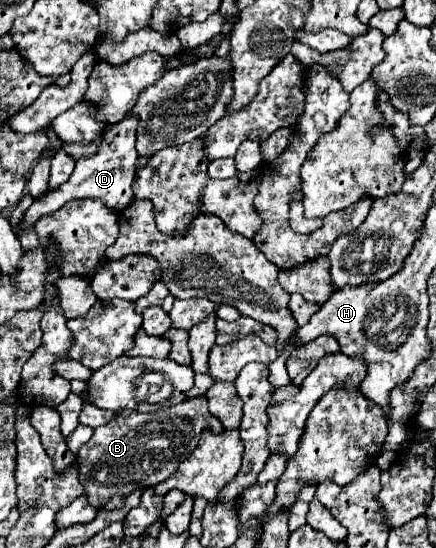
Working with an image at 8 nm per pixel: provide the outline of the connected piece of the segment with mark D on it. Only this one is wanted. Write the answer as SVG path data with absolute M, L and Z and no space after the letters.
M126 114L124 120L120 120L116 124L108 124L106 132L100 138L96 154L92 154L88 158L80 158L76 162L72 176L64 184L60 184L58 188L44 194L44 198L36 198L34 204L24 212L18 228L22 232L34 232L34 226L42 216L48 216L48 214L60 210L64 204L68 204L72 200L92 198L92 200L102 200L106 206L122 206L122 208L128 206L128 202L134 200L132 182L134 182L134 174L136 174L134 166L136 166L136 158L138 158L138 152L134 148L138 122L140 122L138 116Z

